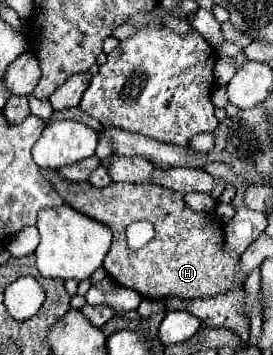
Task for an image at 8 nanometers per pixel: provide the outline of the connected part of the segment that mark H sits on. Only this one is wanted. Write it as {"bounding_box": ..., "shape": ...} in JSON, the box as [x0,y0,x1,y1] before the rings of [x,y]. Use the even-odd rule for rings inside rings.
{"bounding_box":[42,169,244,299],"shape":[[[42,169],[50,179],[56,193],[80,213],[92,219],[108,223],[114,233],[112,247],[104,259],[104,269],[108,275],[124,287],[136,289],[148,299],[198,299],[224,293],[238,285],[244,285],[238,261],[240,257],[232,253],[224,243],[224,223],[210,213],[198,213],[184,203],[184,195],[158,185],[134,185],[134,183],[110,183],[106,187],[94,187],[88,181],[74,183],[62,179],[58,169]],[[134,221],[150,221],[156,229],[154,239],[138,251],[126,245],[126,227]]]}

